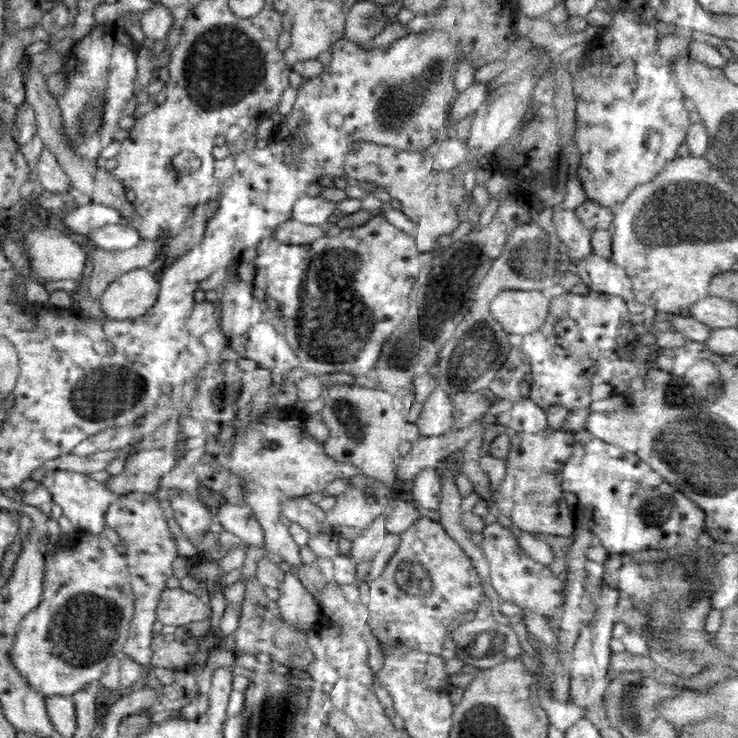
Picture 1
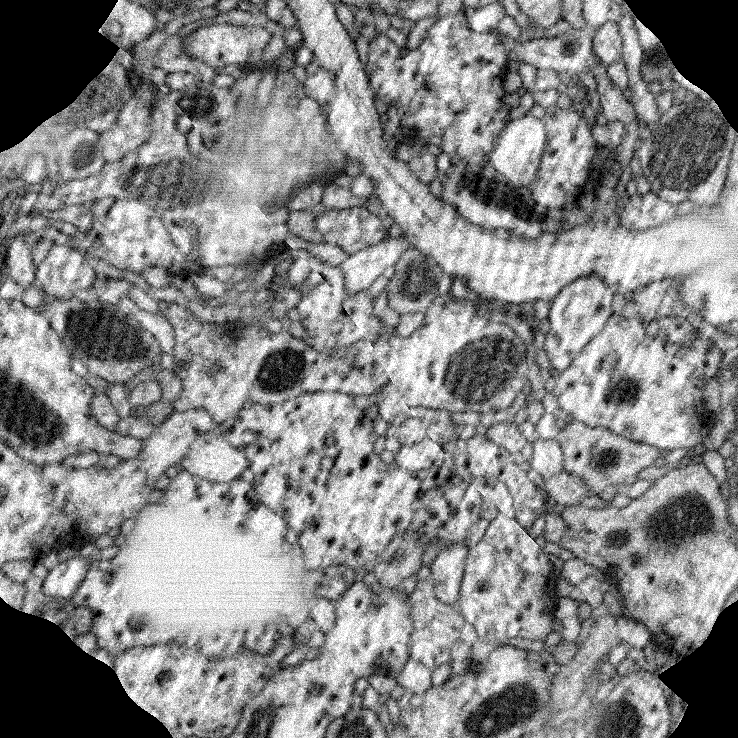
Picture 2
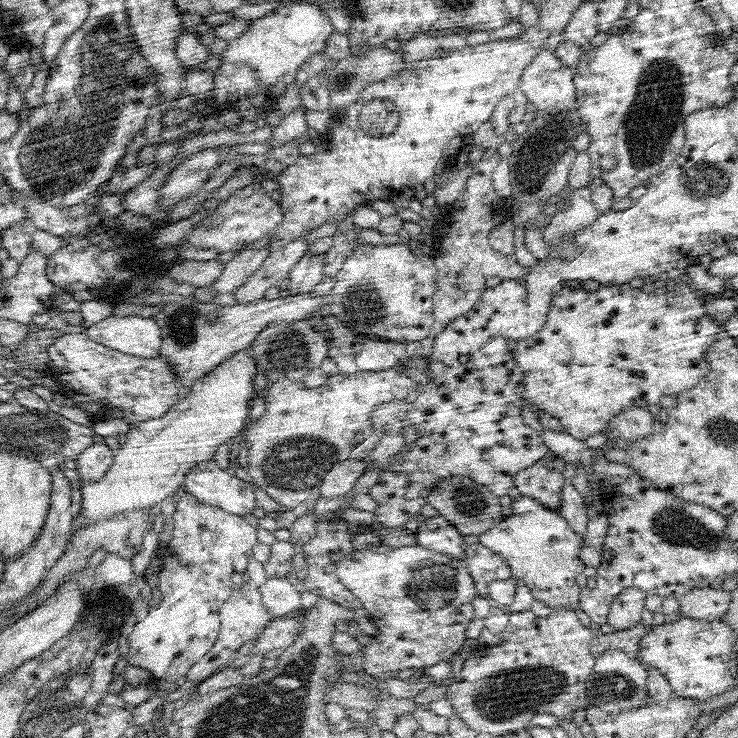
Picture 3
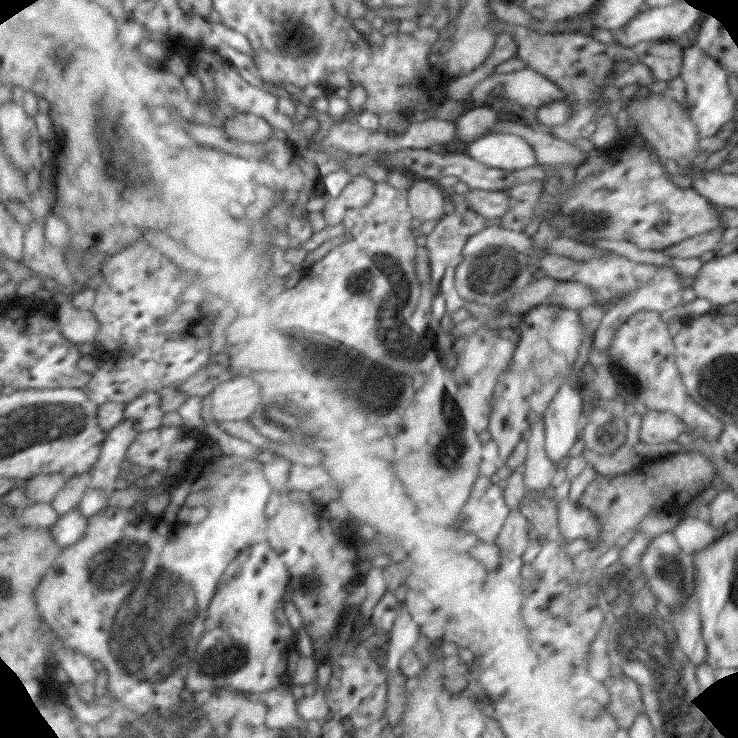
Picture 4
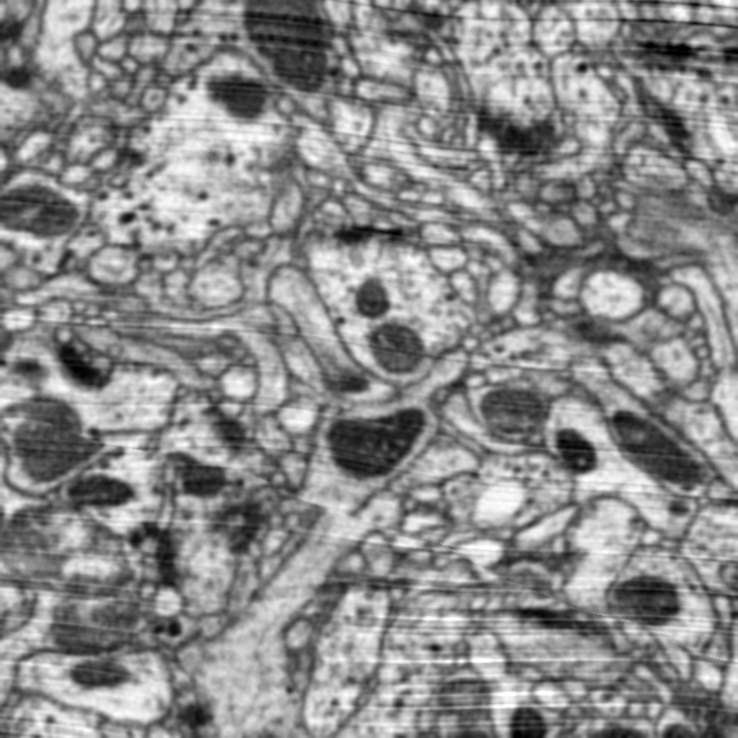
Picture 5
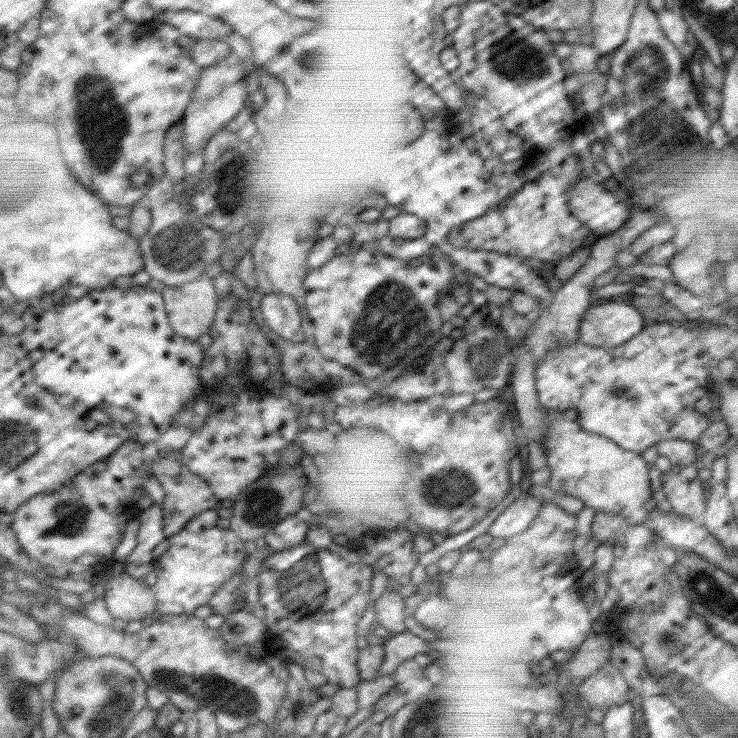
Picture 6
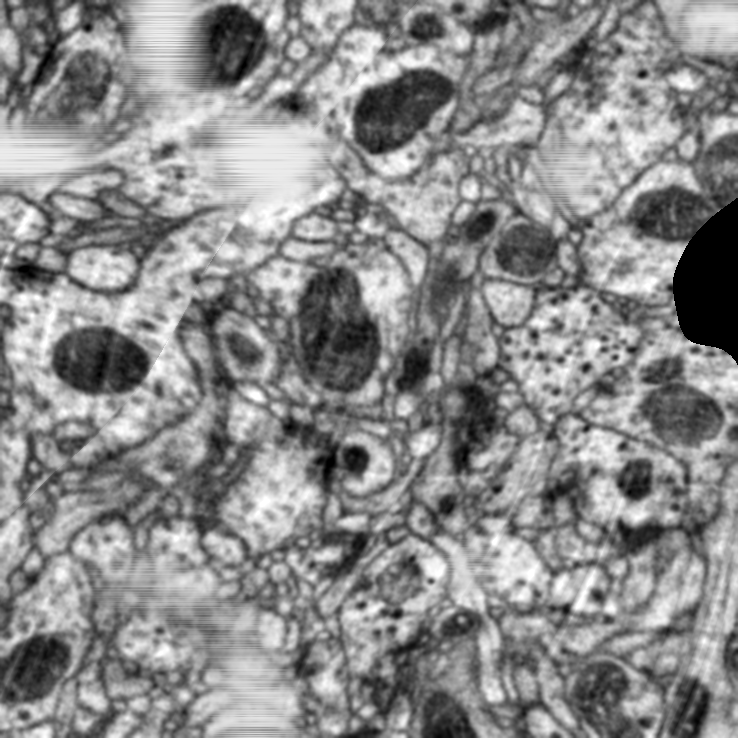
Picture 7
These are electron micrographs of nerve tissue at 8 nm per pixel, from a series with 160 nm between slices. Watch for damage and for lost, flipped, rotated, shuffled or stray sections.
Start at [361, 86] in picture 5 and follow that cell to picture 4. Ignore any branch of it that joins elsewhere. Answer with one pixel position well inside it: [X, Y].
[255, 128]

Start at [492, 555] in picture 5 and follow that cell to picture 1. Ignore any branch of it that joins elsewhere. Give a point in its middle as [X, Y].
[238, 520]

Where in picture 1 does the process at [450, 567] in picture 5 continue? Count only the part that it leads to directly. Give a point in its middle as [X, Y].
[274, 457]

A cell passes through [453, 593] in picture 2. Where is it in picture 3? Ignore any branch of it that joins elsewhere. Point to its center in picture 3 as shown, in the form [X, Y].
[435, 534]

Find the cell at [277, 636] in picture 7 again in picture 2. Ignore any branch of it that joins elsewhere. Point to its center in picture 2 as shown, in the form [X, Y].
[547, 459]

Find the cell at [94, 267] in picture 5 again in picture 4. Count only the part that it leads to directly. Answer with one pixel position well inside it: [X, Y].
[143, 408]

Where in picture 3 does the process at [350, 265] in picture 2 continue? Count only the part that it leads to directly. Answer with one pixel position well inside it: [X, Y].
[200, 335]

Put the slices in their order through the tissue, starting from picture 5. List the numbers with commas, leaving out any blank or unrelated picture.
5, 4, 1, 7, 6, 3, 2

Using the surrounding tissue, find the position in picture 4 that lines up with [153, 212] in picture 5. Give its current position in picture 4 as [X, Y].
[140, 379]

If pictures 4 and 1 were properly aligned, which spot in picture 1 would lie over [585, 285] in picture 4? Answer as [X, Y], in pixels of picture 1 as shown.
[149, 454]

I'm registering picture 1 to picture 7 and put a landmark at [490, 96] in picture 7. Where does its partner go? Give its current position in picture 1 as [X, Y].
[498, 93]

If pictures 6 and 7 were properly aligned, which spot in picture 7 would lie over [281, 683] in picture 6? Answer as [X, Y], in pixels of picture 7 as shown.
[414, 674]

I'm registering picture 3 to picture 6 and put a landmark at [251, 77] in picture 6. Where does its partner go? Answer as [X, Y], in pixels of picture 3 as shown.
[531, 92]

